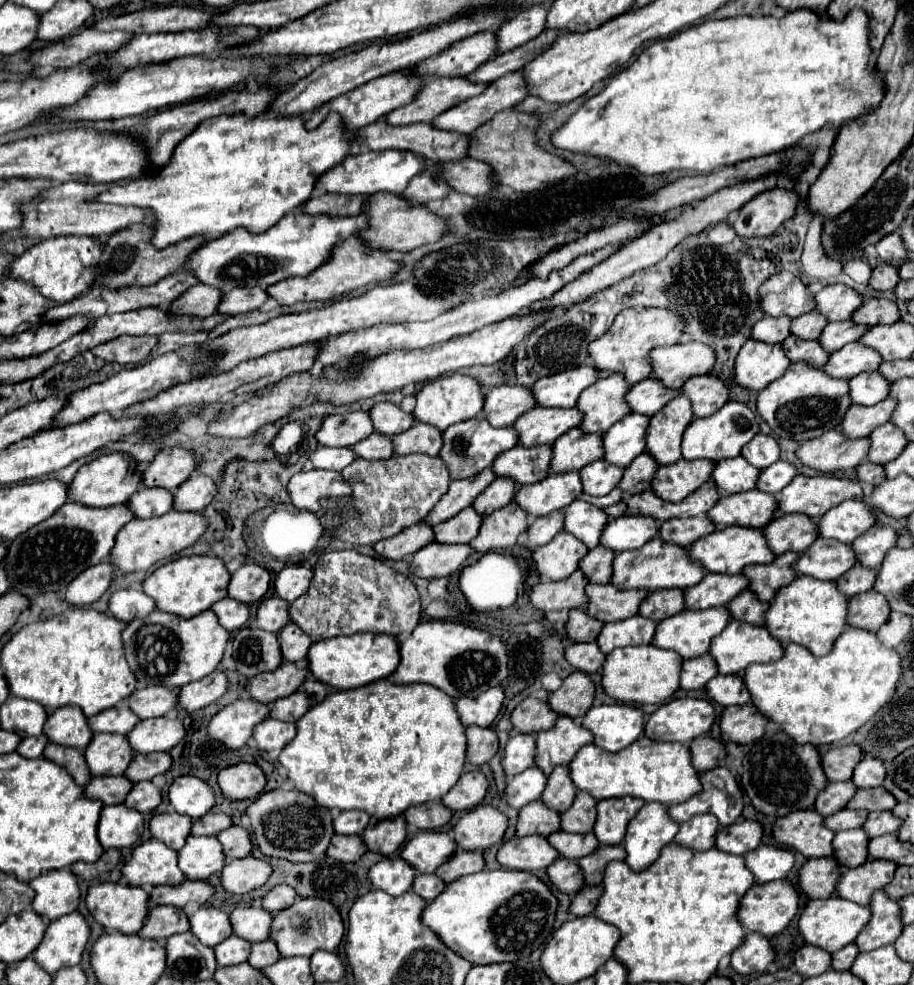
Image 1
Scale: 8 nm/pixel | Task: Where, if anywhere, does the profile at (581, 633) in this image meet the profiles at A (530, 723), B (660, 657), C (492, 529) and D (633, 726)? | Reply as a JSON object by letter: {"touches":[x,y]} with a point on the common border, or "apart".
{"A":"apart","B":"apart","C":"apart","D":"apart"}

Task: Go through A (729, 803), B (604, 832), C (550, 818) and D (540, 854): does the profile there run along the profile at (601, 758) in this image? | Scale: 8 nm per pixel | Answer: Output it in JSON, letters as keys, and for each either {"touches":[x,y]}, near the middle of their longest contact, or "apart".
{"A":{"touches":[691,796]},"B":{"touches":[624,796]},"C":"apart","D":"apart"}

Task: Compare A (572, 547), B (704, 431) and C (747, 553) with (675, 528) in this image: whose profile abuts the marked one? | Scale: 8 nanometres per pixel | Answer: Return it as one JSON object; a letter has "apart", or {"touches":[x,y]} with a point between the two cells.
{"A":"apart","B":"apart","C":{"touches":[703,536]}}

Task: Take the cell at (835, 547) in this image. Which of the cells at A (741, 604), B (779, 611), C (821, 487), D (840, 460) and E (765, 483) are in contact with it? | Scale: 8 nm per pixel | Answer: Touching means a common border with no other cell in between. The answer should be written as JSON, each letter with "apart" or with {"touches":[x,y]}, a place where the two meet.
{"A":"apart","B":{"touches":[817,577]},"C":"apart","D":"apart","E":"apart"}

